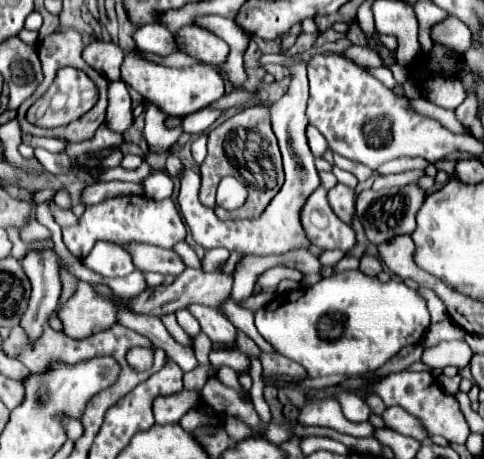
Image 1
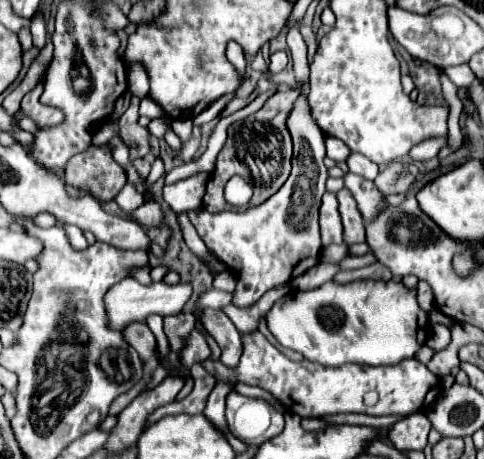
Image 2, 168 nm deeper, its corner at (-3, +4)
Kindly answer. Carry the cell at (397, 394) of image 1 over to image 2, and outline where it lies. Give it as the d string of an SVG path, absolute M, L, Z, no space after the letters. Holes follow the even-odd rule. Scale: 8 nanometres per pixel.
M258 330L242 336L244 352L240 364L234 368L224 366L218 360L200 362L206 372L216 380L230 384L246 382L272 392L288 410L294 410L302 418L324 418L334 414L362 412L372 416L406 416L416 410L428 408L442 390L440 380L418 360L402 360L394 366L360 366L344 364L340 368L326 368L310 360L292 362L282 352L278 352ZM428 398L428 400L426 400Z

